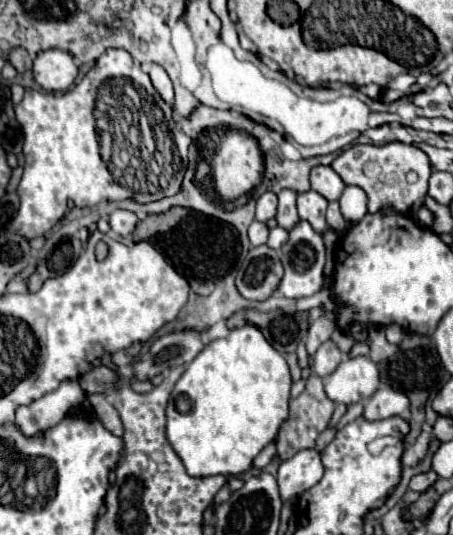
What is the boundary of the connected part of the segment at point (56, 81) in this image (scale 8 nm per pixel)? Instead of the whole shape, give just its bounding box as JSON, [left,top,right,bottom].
[32,49,78,91]

